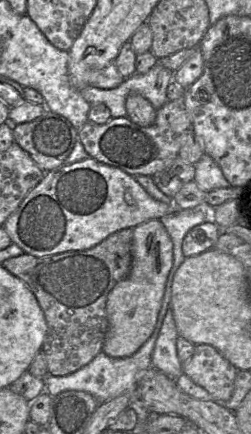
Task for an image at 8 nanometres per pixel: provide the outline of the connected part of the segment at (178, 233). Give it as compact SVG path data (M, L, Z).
M199 204L194 208L179 209L172 214L162 216L160 220L173 242L173 265L166 281L161 308L153 332L160 331L161 329L171 301L171 288L174 275L186 258L182 251L183 239L190 229L205 222L204 206L203 204Z

